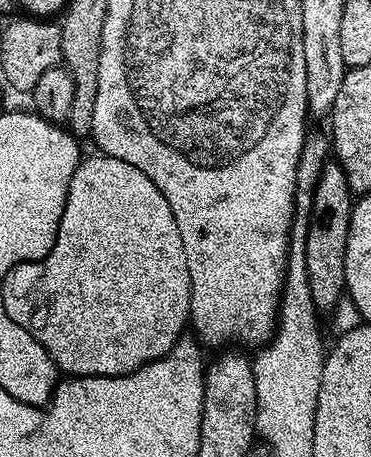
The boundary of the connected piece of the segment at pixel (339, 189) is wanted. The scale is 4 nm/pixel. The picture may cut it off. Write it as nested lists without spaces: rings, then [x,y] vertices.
[[[339,163],[325,165],[314,191],[314,207],[312,214],[308,217],[308,234],[306,235],[306,271],[310,279],[310,295],[314,299],[317,310],[321,314],[331,314],[341,297],[346,293],[346,243],[350,231],[350,219],[352,218],[352,206],[354,194],[348,185],[346,175]]]

